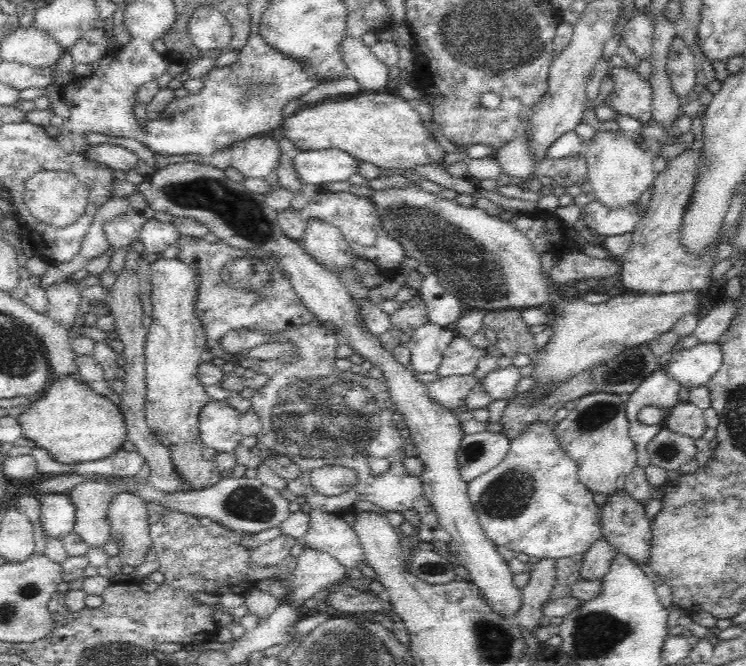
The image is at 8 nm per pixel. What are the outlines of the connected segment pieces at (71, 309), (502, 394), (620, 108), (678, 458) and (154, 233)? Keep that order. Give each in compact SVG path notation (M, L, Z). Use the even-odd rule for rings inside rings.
M64 280L46 288L47 309L45 314L64 328L70 329L78 318L78 308L82 302L81 291L74 281Z
M513 364L506 368L496 368L478 382L478 389L486 391L492 401L505 401L515 397L514 390L520 378L520 369Z
M629 66L626 68L609 68L607 75L613 80L612 93L605 102L608 106L620 114L636 118L642 124L652 119L651 102L653 90L649 80L640 78L636 70Z
M663 428L647 445L649 463L666 471L678 470L694 460L695 440Z
M153 219L148 220L148 222L144 224L137 240L144 244L144 252L146 252L146 254L161 254L168 246L175 245L180 236L172 223L160 222L160 220Z

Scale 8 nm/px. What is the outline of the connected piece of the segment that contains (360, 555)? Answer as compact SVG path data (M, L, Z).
M312 509L308 515L310 528L304 538L306 548L330 554L348 571L364 566L364 552L353 526L332 513Z

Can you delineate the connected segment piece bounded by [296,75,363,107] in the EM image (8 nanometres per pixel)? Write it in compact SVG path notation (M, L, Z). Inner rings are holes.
M347 75L334 81L320 83L318 87L299 96L296 102L301 102L304 107L313 106L328 101L340 101L342 96L358 95L360 92L363 92L360 83Z

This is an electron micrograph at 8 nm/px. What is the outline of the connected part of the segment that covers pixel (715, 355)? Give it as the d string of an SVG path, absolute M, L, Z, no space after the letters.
M699 342L693 348L674 350L668 360L666 373L680 383L685 394L694 386L707 386L721 364L719 343Z

